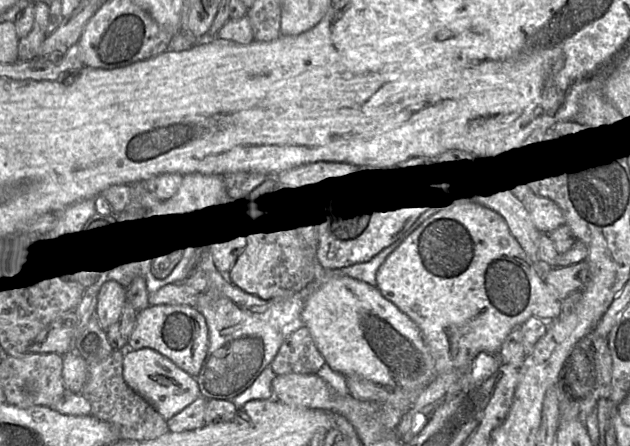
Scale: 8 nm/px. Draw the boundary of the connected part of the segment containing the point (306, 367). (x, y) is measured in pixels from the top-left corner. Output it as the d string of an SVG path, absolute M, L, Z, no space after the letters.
M304 326L283 342L269 367L276 375L317 374L325 363L309 329Z

